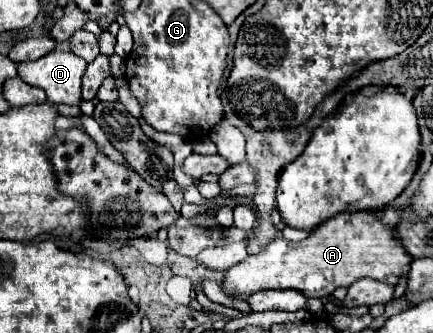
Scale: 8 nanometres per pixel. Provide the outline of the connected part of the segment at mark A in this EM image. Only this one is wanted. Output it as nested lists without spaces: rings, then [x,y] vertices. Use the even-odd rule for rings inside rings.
[[[353,212],[337,214],[319,224],[305,240],[291,242],[275,238],[261,248],[259,254],[249,254],[243,262],[227,268],[219,288],[237,300],[247,300],[259,290],[301,290],[309,298],[331,296],[337,286],[351,286],[359,278],[375,278],[387,284],[397,284],[399,276],[409,270],[411,256],[395,242],[393,230],[381,224],[379,214]]]

